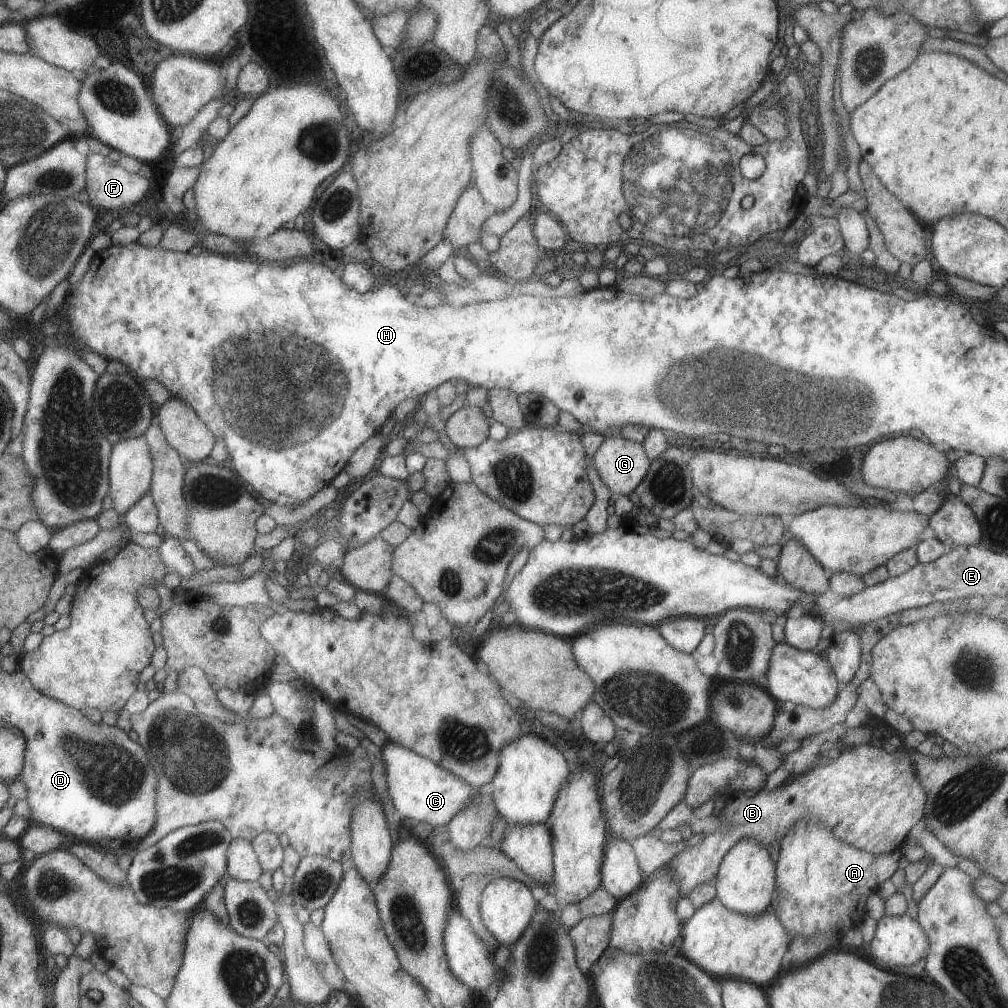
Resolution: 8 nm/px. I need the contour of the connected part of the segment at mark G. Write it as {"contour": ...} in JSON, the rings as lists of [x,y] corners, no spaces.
{"contour":[[[615,434],[602,440],[594,452],[592,464],[611,494],[627,495],[645,476],[650,460],[642,443]]]}

